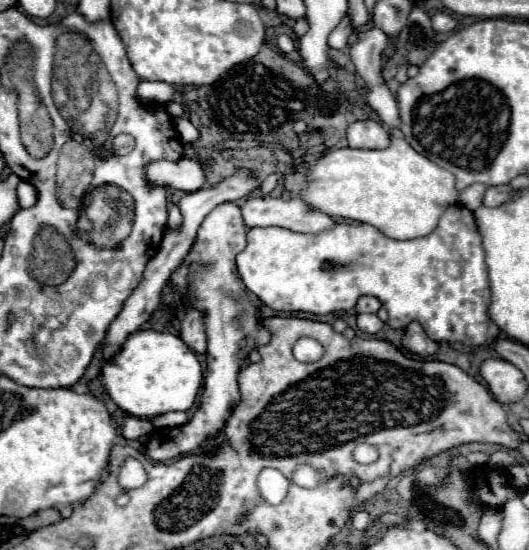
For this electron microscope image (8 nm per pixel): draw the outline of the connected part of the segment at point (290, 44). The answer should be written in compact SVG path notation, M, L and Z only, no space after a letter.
M286 34L277 37L276 45L283 54L289 54L296 50L296 41Z

